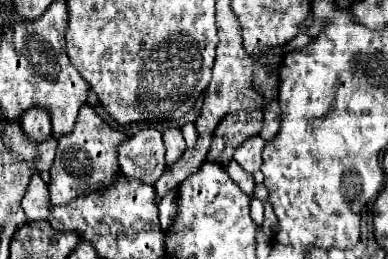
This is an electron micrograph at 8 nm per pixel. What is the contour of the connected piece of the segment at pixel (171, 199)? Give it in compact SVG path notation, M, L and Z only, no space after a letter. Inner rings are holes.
M176 187L174 191L162 197L162 201L158 203L158 209L160 209L160 225L166 231L172 225L172 219L176 217Z

